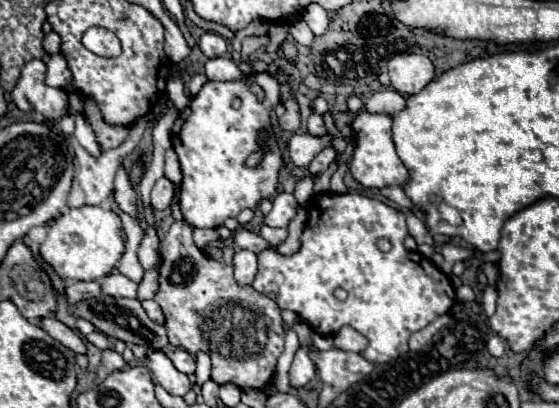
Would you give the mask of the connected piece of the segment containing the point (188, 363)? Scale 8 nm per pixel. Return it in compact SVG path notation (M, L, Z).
M176 348L172 354L170 354L170 360L174 364L176 370L184 372L184 374L194 374L194 368L196 368L196 360L182 348Z

